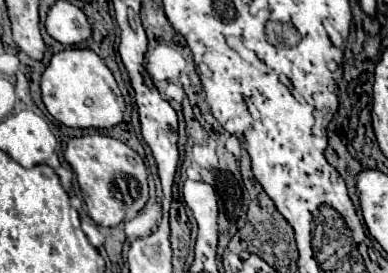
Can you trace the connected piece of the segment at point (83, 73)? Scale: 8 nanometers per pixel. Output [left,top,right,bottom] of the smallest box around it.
[41,49,123,129]

